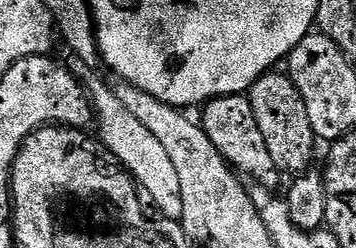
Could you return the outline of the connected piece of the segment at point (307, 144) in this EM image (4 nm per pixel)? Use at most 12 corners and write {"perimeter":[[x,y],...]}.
{"perimeter":[[264,72],[249,99],[283,174],[302,173],[313,133],[290,76]]}

